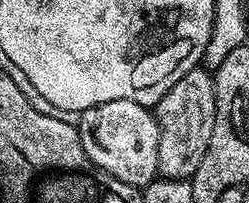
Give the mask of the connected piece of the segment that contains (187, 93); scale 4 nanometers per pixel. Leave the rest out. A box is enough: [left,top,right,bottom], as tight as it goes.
[154,67,216,179]

